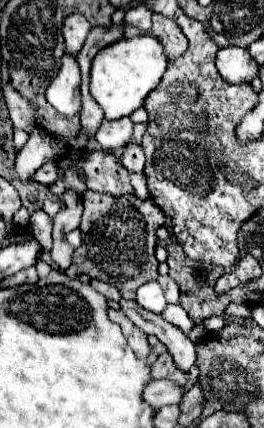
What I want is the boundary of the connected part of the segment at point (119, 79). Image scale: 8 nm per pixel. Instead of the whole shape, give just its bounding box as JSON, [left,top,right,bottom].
[89,35,167,121]

